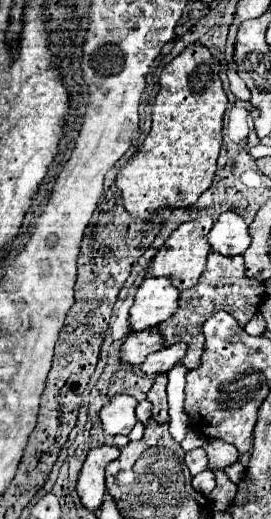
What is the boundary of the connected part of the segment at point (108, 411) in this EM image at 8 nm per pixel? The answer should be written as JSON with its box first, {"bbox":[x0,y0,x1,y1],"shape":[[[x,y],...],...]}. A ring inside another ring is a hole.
{"bbox":[99,395,137,435],"shape":[[[115,395],[109,405],[105,405],[99,413],[103,421],[105,435],[129,435],[129,431],[135,427],[135,407],[137,401],[131,395]]]}

